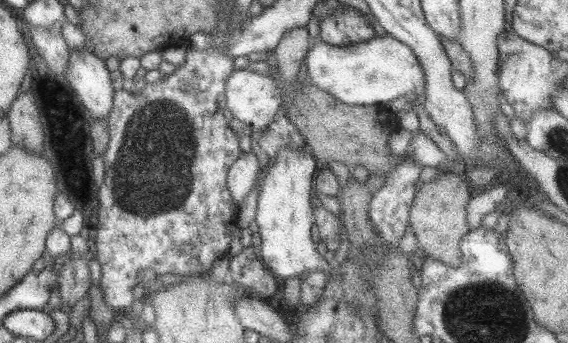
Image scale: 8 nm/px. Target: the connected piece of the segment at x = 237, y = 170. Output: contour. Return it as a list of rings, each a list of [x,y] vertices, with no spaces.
[[[250,151],[241,153],[227,171],[227,190],[238,206],[254,187],[259,171],[257,157]]]

